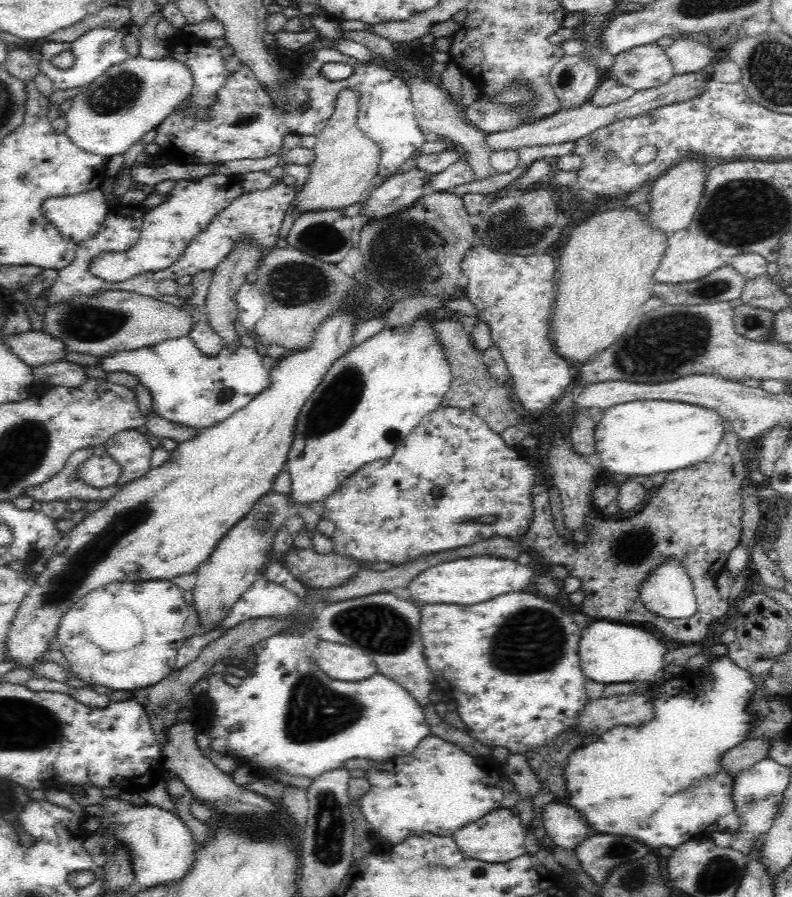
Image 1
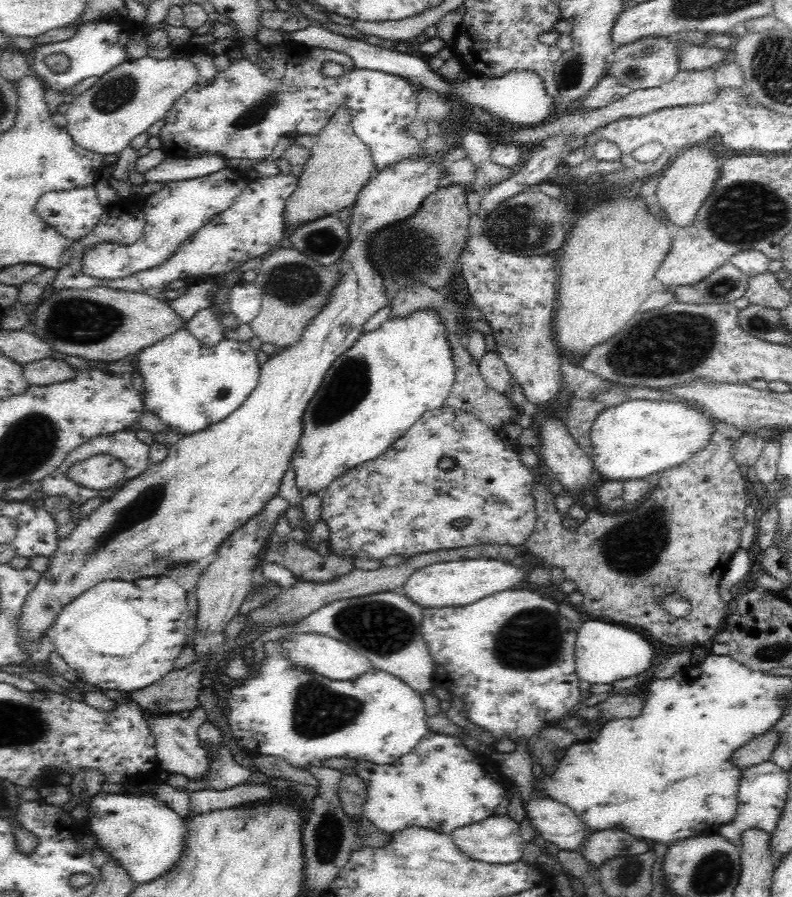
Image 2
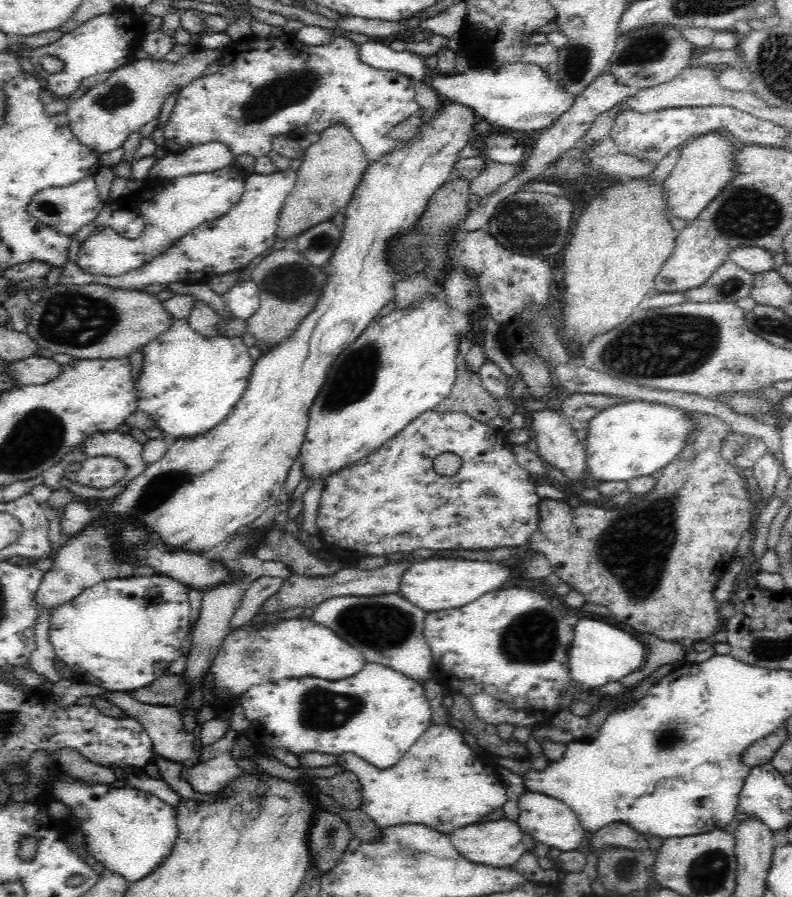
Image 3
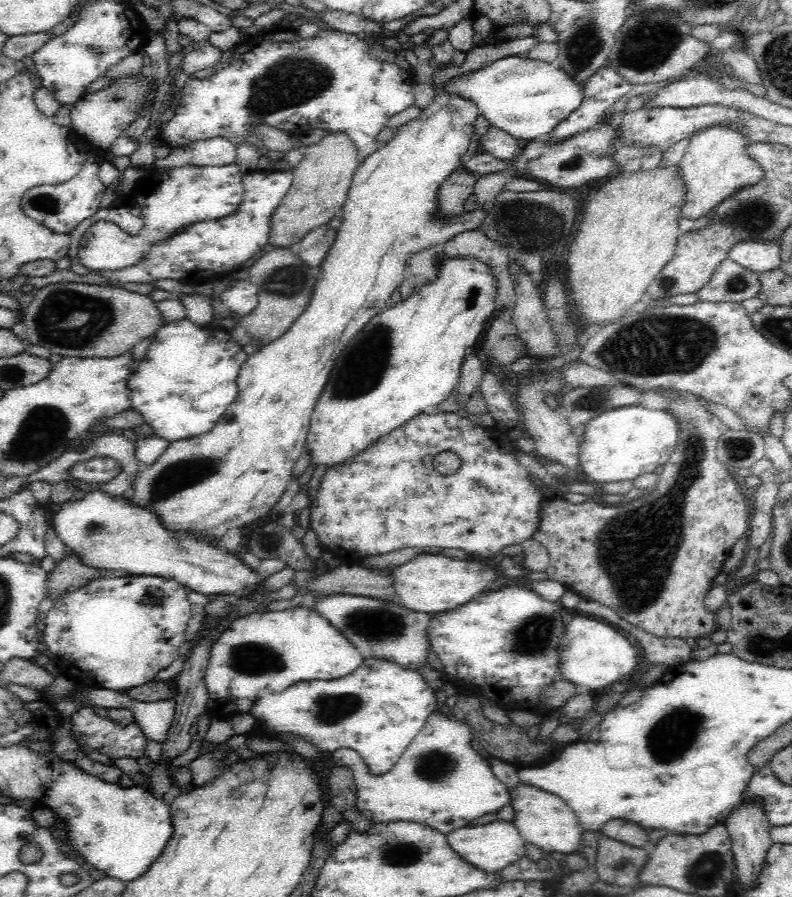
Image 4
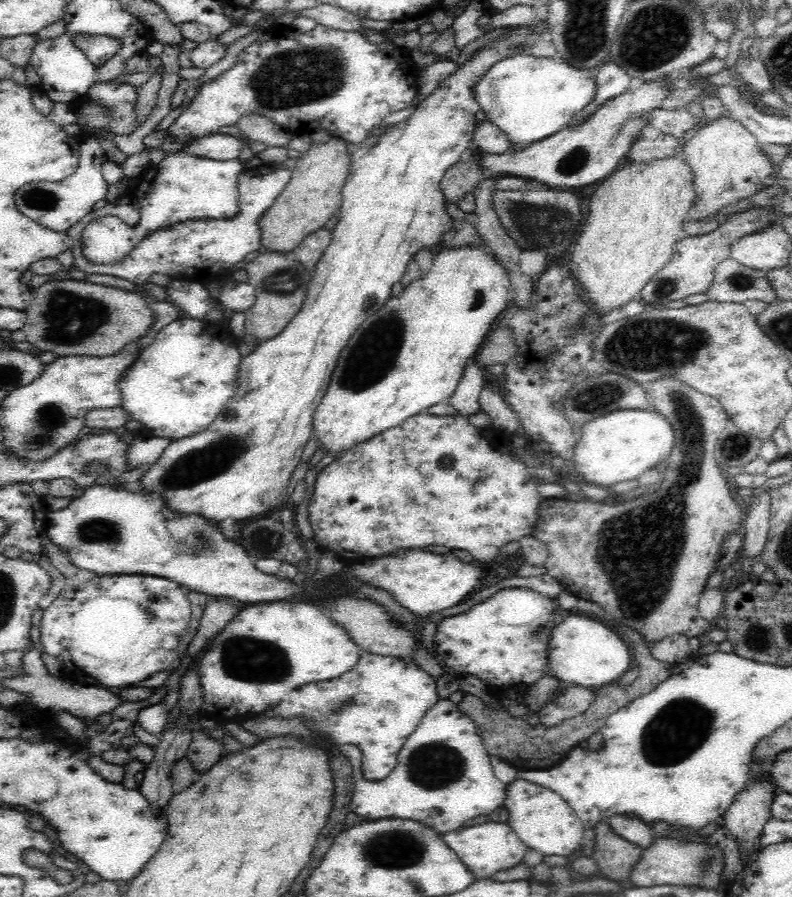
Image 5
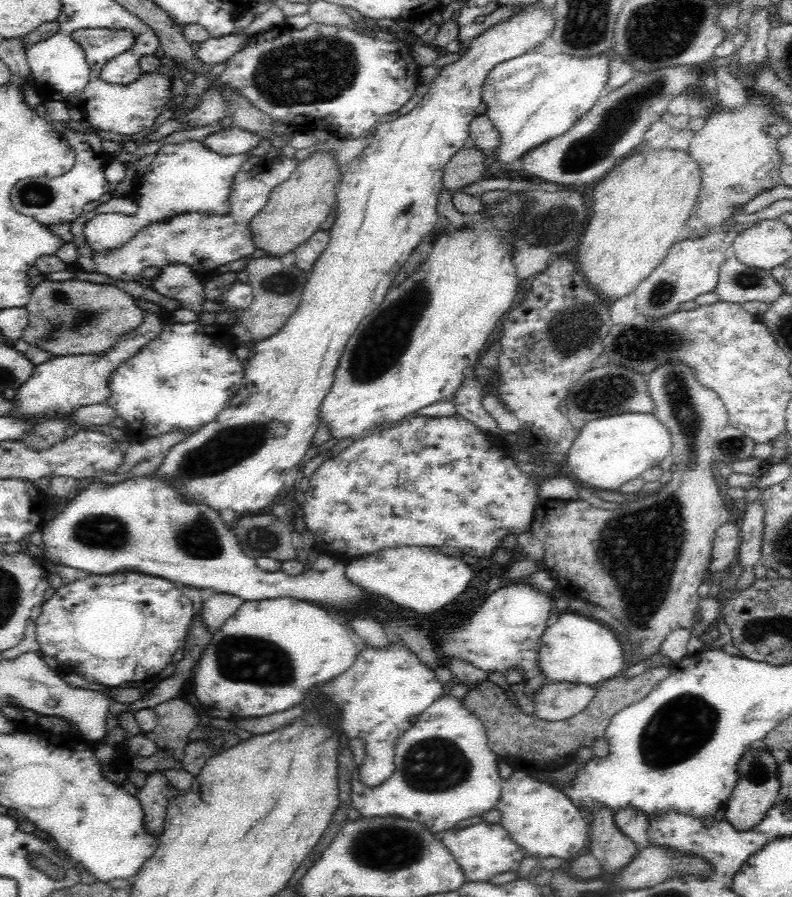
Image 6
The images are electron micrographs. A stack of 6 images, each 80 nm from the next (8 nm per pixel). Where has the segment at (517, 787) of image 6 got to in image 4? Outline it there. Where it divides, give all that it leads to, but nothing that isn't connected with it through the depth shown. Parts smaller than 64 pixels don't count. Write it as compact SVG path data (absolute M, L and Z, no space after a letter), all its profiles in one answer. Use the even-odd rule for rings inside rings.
M522 783L513 788L510 796L509 803L516 812L512 822L525 842L532 842L534 846L551 853L570 854L580 848L584 830L574 811L560 797Z

